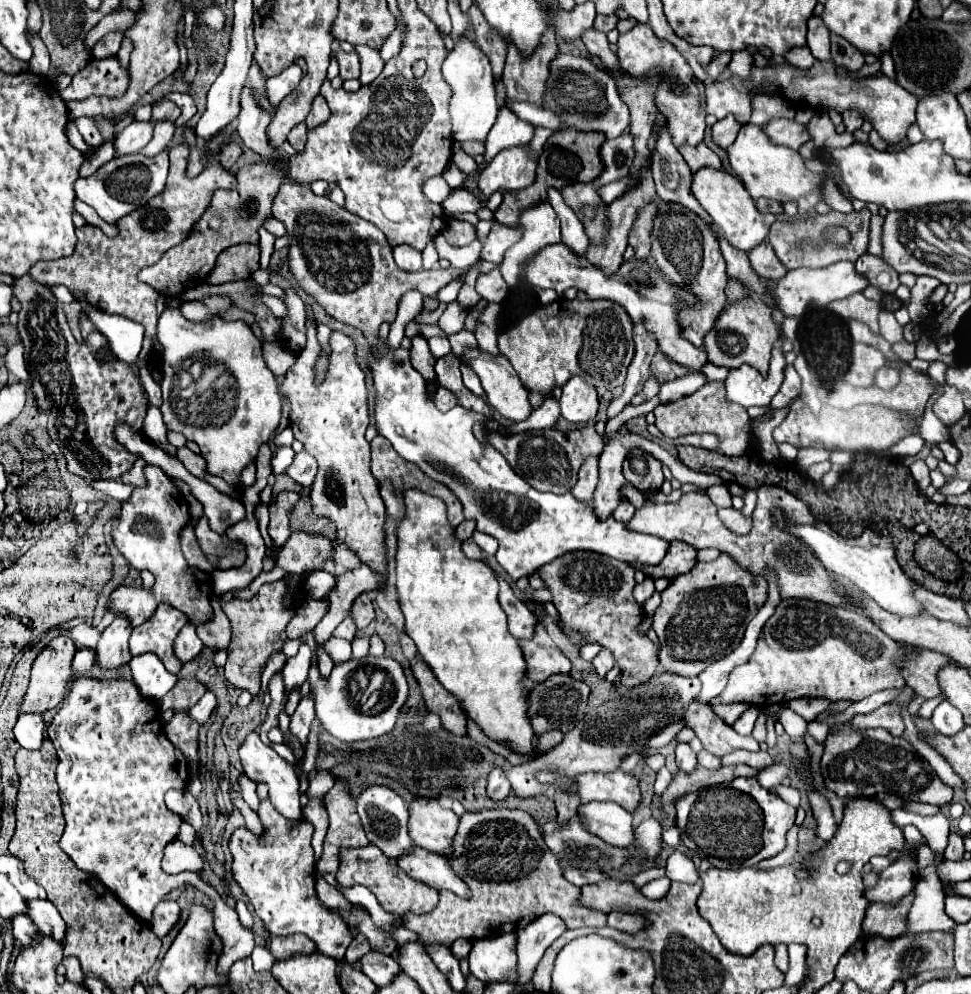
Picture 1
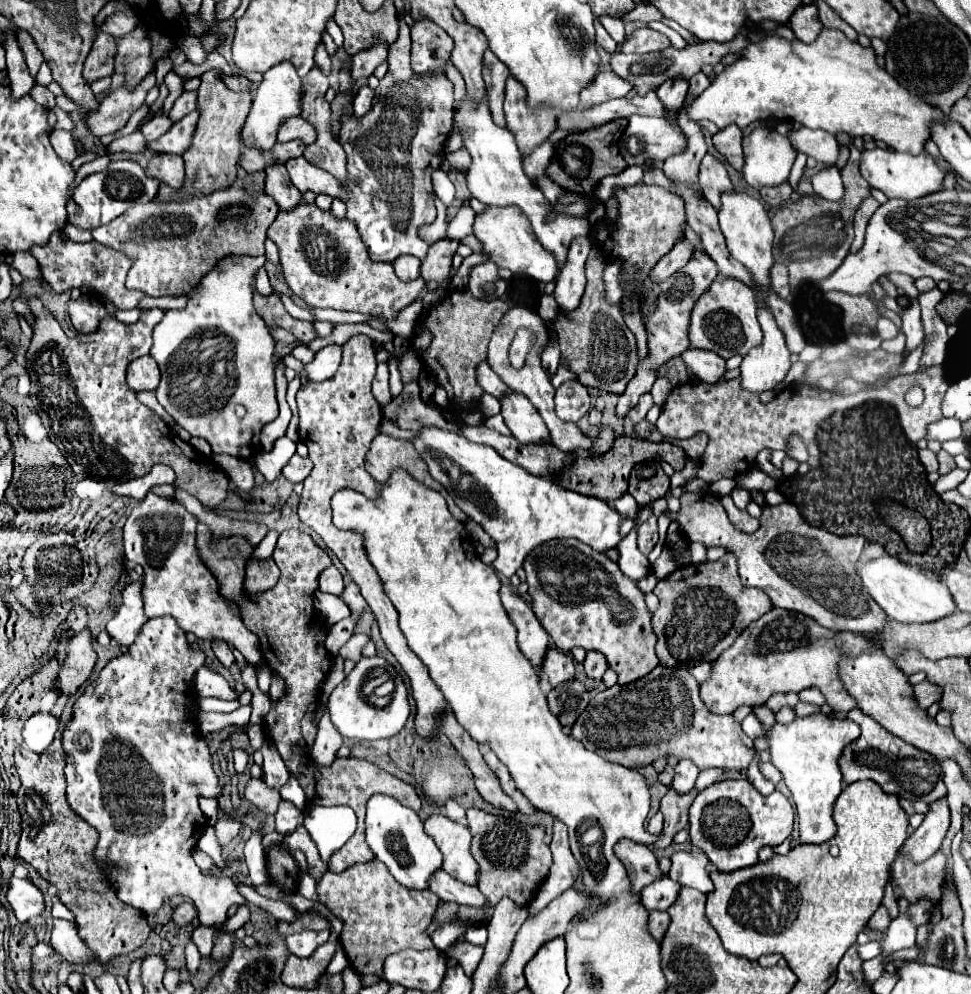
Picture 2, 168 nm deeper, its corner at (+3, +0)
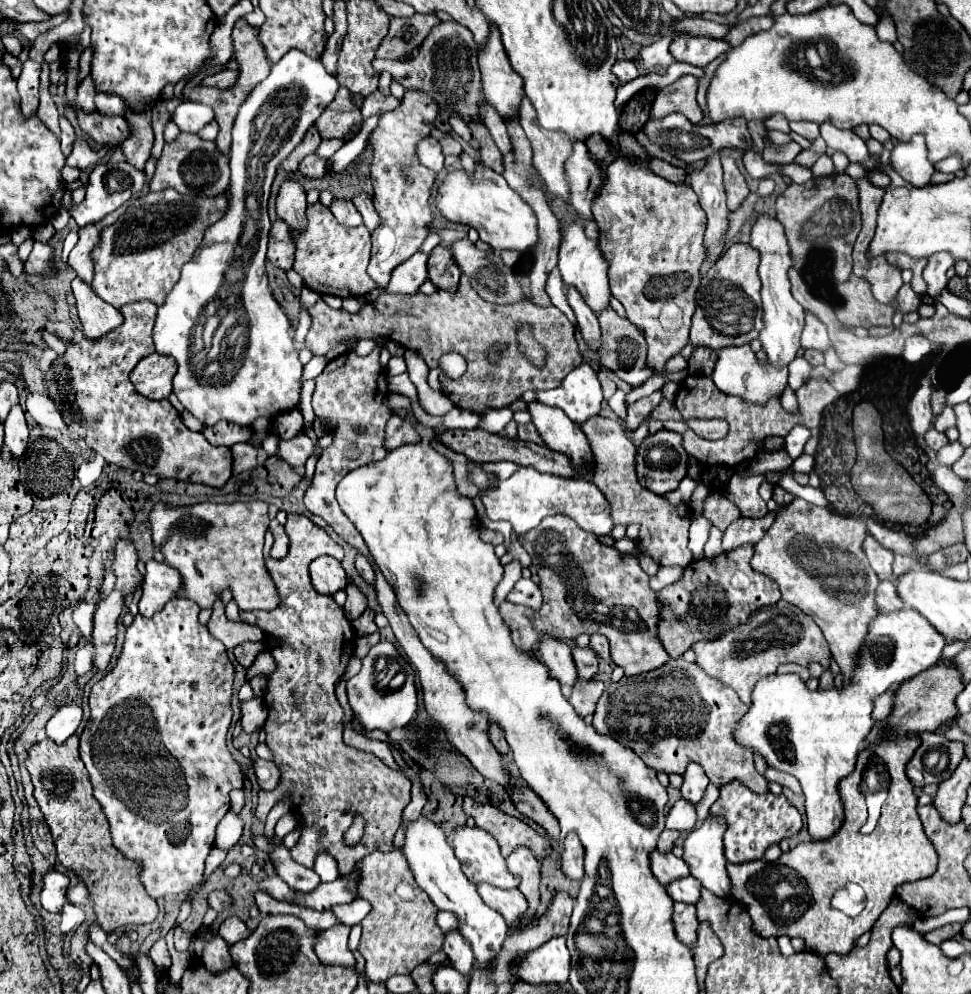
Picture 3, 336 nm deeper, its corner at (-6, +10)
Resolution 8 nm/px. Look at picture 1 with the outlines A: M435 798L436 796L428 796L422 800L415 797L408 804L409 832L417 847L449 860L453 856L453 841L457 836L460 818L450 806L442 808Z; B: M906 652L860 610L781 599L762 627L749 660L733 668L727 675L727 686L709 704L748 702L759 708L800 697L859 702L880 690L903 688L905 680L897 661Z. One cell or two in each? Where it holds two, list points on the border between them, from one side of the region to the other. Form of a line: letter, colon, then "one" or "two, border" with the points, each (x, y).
A: one
B: one

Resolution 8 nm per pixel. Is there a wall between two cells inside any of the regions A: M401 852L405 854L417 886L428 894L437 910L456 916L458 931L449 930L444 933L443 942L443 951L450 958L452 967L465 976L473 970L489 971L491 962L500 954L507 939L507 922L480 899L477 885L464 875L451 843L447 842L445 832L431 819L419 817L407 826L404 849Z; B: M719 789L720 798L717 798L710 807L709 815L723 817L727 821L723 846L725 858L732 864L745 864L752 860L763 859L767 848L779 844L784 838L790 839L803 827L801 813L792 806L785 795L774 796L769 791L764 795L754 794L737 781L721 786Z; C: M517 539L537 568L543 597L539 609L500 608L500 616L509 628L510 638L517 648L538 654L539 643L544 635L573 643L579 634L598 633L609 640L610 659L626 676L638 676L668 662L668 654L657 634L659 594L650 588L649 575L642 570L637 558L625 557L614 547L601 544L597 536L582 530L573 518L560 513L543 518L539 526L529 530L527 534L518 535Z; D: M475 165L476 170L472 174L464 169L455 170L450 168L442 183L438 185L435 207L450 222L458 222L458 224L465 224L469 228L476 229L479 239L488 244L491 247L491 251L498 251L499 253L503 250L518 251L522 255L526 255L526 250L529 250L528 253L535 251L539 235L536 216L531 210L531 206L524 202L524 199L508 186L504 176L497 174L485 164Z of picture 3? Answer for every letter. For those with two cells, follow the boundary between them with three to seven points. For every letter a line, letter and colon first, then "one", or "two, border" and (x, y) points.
A: two, border (456, 931), (471, 947), (471, 966), (473, 969)
B: one
C: one
D: one

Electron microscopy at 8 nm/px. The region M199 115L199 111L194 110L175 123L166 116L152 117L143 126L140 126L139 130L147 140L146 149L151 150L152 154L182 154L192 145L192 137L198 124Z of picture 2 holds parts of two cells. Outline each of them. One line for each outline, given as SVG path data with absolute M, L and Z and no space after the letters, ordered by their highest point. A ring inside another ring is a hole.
M198 110L190 112L186 117L172 124L168 133L164 133L158 139L148 143L146 149L151 150L152 154L182 154L192 145L192 137L198 124L199 115Z
M157 115L152 117L148 122L145 122L143 126L140 126L139 131L141 131L147 143L150 143L152 140L158 139L159 136L162 136L164 133L168 133L172 124L174 123L169 117Z

